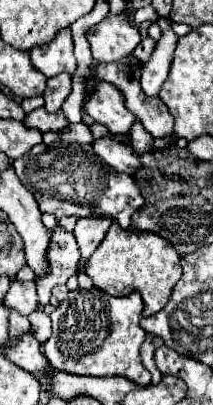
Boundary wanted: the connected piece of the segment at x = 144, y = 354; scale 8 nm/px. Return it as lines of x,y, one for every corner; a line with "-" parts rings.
147,334
145,336
145,340
143,340
143,344
141,344
141,358
143,358
143,366
151,372
151,380
157,384
159,380
161,380
161,372
159,372
159,368
155,366
155,362
153,362
153,352
155,352
155,346
153,346
153,334

